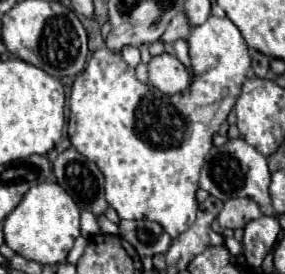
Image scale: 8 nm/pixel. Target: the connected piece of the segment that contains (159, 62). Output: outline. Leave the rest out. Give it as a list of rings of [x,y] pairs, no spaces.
[[[167,52],[153,56],[151,62],[147,64],[147,70],[149,82],[163,94],[177,94],[189,86],[189,74],[185,66]]]

